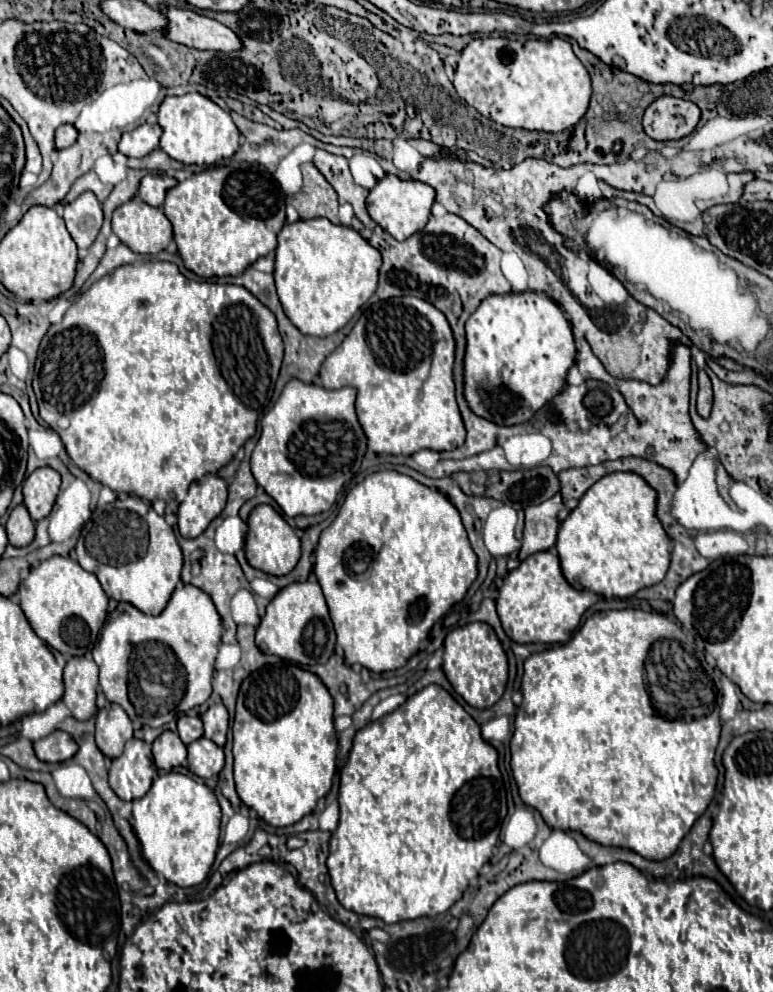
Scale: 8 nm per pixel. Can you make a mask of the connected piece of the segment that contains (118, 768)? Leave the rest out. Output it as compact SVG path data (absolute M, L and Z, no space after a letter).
M129 740L125 752L113 760L109 768L109 784L121 800L141 798L153 782L155 764L151 756L151 744L143 740Z

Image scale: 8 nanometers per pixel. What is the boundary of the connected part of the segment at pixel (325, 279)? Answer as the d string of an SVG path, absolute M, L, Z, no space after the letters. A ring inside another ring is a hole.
M327 218L297 220L293 224L285 224L277 236L275 272L273 272L277 294L287 318L303 334L309 336L327 338L337 330L341 330L377 290L379 268L381 268L381 254L377 248L373 248L357 230L349 226L333 224Z

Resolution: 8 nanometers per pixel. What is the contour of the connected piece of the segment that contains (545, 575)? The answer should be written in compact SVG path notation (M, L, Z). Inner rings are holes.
M537 552L523 560L513 572L507 574L497 596L497 614L501 618L505 634L519 644L543 642L565 644L581 622L581 616L599 598L589 590L573 590L559 566L559 558L553 552Z

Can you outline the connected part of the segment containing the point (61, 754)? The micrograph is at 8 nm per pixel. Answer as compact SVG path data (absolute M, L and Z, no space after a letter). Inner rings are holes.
M55 730L49 736L35 740L33 748L39 760L55 764L55 762L65 762L73 758L73 754L77 752L77 742L67 732Z

